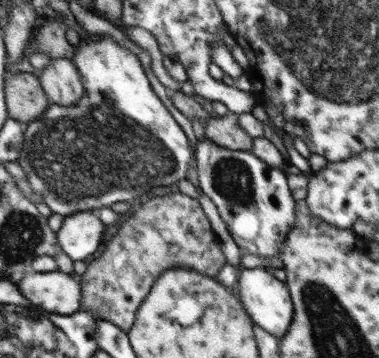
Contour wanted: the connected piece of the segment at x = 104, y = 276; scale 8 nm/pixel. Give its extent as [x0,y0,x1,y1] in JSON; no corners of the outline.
[79,192,227,332]

